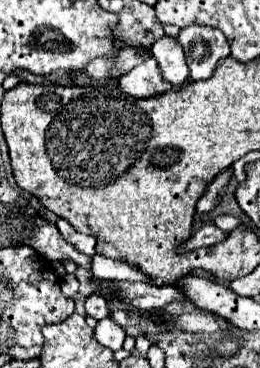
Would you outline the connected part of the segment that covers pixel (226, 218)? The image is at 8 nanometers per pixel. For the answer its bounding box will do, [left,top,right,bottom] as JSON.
[213,215,241,233]

